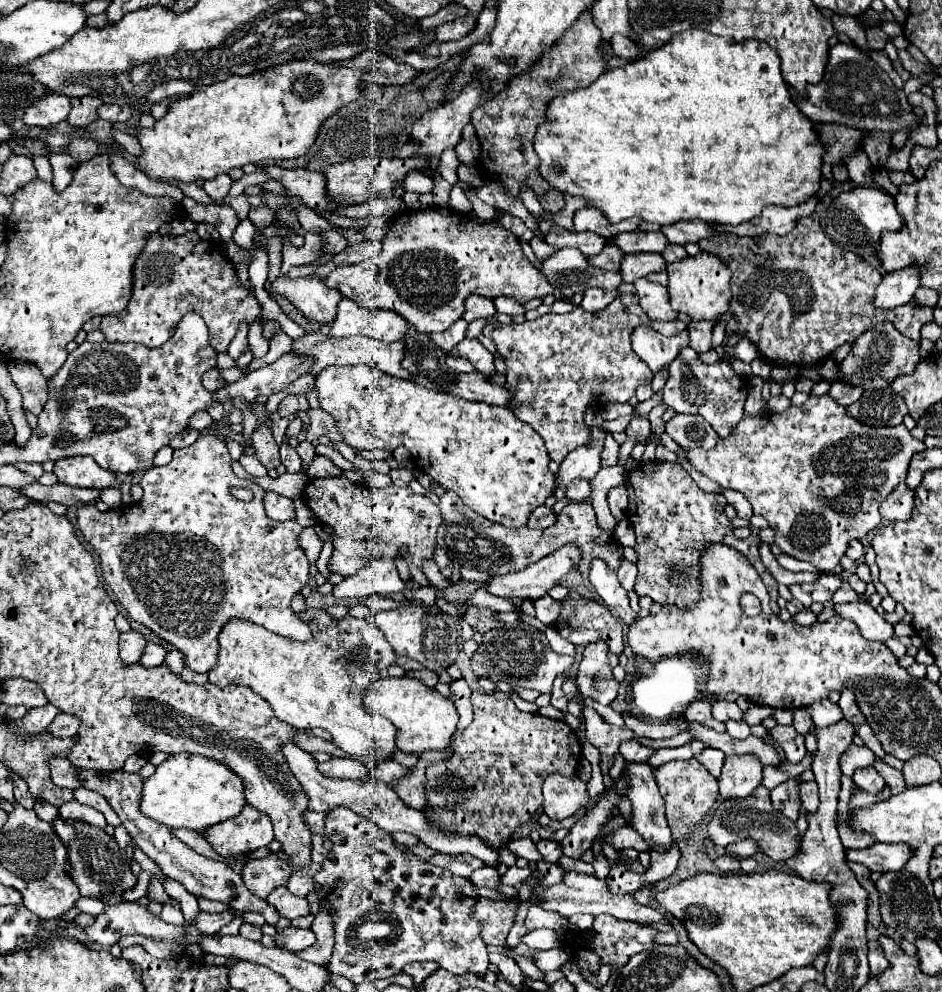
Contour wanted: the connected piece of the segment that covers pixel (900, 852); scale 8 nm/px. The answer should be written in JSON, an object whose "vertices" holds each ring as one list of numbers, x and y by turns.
{"vertices":[[876,843,868,849,848,849,846,851,848,861,856,861,866,865,870,871,900,871,908,857,912,857,912,851,904,843]]}

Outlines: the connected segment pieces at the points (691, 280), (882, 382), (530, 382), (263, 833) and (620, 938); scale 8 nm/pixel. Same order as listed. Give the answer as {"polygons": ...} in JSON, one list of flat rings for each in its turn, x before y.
{"polygons":[[[700,251,694,257,686,257,666,267,668,271,668,293,674,311,686,313,692,319,716,321,730,305,730,273,724,263,710,253]],[[878,323,872,329,864,331,854,343,850,353,846,355,844,361,840,361,840,381,848,385,862,387,864,391,868,389,884,389,888,387,898,375,908,375,916,369,920,363,920,343,910,341,908,337,900,335,900,331,890,323]],[[634,293,616,297,610,307,598,313,588,313,582,307,578,307,564,315,548,313,538,317,536,321,508,323,508,325,486,323,482,333,494,341,496,351,500,353,506,365,506,389,512,393,510,409,516,413,520,421,528,423,534,431,538,431,544,437,552,461,562,463,562,459,572,449,592,445,590,427,584,425,584,415,590,407,604,407,608,403,626,403,630,397,634,397,636,387,648,385,652,381,654,373,650,373,650,369,644,363,640,363,640,357,636,357,630,343,632,331,642,323,650,323,650,327,654,327,662,335,680,333,680,325,676,325,676,321,672,323,652,321,650,317,646,317]],[[250,805,240,811,240,817,232,817,232,821,206,829,206,841,216,849,218,855,226,859,240,859,246,851,266,847,272,839,274,829,270,817,258,809,252,809]],[[600,915,594,919,592,929,596,931,596,937,588,943,584,943,580,937,576,937,574,947,588,947,594,953,600,955,602,965,614,965,614,973,620,971,624,963,634,953,642,953,654,947,654,935,658,933,652,927,642,927,632,921,620,921,616,917]]]}

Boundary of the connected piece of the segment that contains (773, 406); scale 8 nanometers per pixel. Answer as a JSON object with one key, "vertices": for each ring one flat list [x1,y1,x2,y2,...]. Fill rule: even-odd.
{"vertices":[[784,395,770,397,770,399,768,399,768,409,770,409,772,413,774,413,774,411,776,411,776,413,780,413,780,411,784,413,788,407,790,407,790,399,786,399]]}

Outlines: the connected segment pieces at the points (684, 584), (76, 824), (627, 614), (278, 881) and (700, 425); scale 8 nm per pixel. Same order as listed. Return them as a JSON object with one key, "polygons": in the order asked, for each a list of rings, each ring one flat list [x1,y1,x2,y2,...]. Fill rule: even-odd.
{"polygons":[[[650,461,638,465,626,481,628,487,628,519,636,531,636,567,638,577,634,591,642,597,648,595,662,605,678,605,680,609,690,609,698,597,698,563,700,551,708,543,724,543,734,547,750,559,760,577,768,581,766,567,760,561,760,537,750,535,748,539,738,539,732,533,732,523,724,513,726,499,722,493,704,493,692,477,676,463]],[[64,819,64,823,70,823,76,831,76,837,68,841,68,855,70,855,70,875,80,887,82,897,94,897,102,899,106,893,126,893,136,885,136,875,130,869,132,859,126,855,122,847,114,841,112,835,108,835,104,829,88,825,84,821,76,819]],[[592,561,590,583,594,585,606,607,610,607,626,625,632,625,636,621,636,611,632,611,628,605,628,593,622,589,616,573,612,573,604,561]],[[270,853,268,857,248,861,248,865,242,867,242,879,248,891,254,895,266,899,272,889,286,885,290,877,290,865,282,861,276,853]],[[674,415,666,423,666,433,684,449,712,449,718,441,710,423,700,415]]]}

